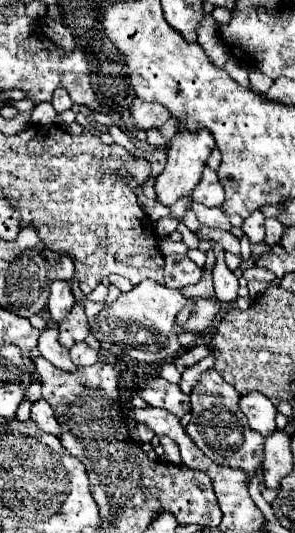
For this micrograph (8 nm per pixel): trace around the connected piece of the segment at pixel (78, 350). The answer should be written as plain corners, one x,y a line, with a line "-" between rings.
79,342
79,344
71,346
69,354
71,354
71,360
77,366
91,366
91,364
95,364
99,360
99,354
87,342

